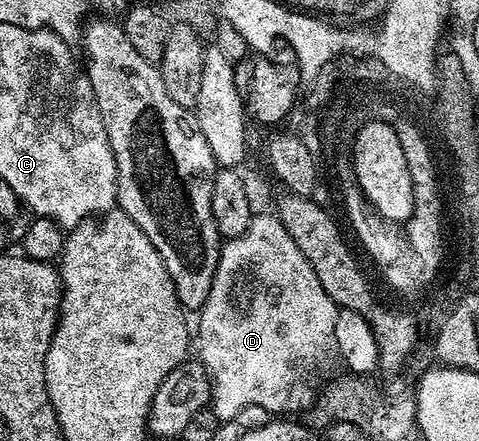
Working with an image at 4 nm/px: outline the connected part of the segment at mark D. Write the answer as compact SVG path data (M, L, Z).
M252 216L245 235L224 240L219 250L217 271L213 275L213 287L209 287L209 299L205 299L202 310L198 314L198 317L200 316L200 355L198 354L198 356L201 358L201 363L207 368L207 375L211 379L211 400L209 405L212 410L215 408L215 413L219 416L218 420L220 422L232 420L242 409L253 407L254 405L265 407L272 415L299 415L310 409L323 386L331 380L336 372L335 364L338 366L341 361L339 348L337 347L337 335L335 334L338 314L339 309L335 301L329 299L329 295L325 291L325 287L321 287L313 267L309 267L305 255L301 255L297 243L293 243L289 231L285 231L285 227L279 222L278 216Z

